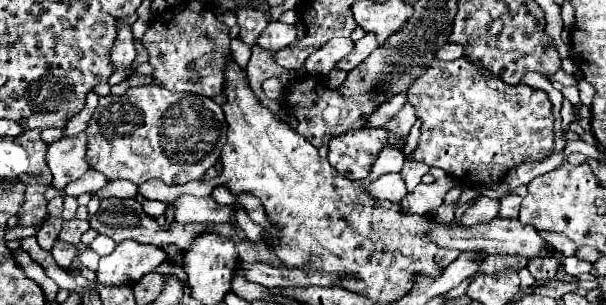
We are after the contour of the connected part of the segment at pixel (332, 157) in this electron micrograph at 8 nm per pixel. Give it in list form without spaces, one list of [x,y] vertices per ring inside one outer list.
[[[382,127],[356,129],[330,139],[328,161],[346,179],[366,179],[384,147],[402,149],[404,143],[404,137],[392,137]]]

